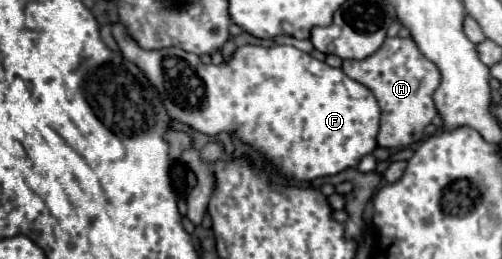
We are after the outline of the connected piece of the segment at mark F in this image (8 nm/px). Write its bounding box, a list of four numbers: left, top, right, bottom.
[113,23,379,181]

